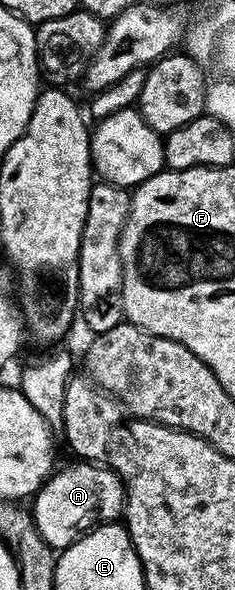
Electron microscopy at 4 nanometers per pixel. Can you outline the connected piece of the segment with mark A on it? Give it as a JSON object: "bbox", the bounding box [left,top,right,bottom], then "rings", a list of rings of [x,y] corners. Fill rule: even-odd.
{"bbox":[33,464,125,552],"rings":[[[75,464],[68,470],[55,472],[44,483],[42,490],[33,498],[35,510],[33,517],[35,526],[39,529],[39,534],[47,541],[47,545],[52,546],[56,552],[69,549],[75,542],[85,534],[90,534],[92,530],[104,525],[115,524],[124,517],[125,514],[125,491],[123,481],[118,474],[110,468],[104,468],[99,464]]]}

